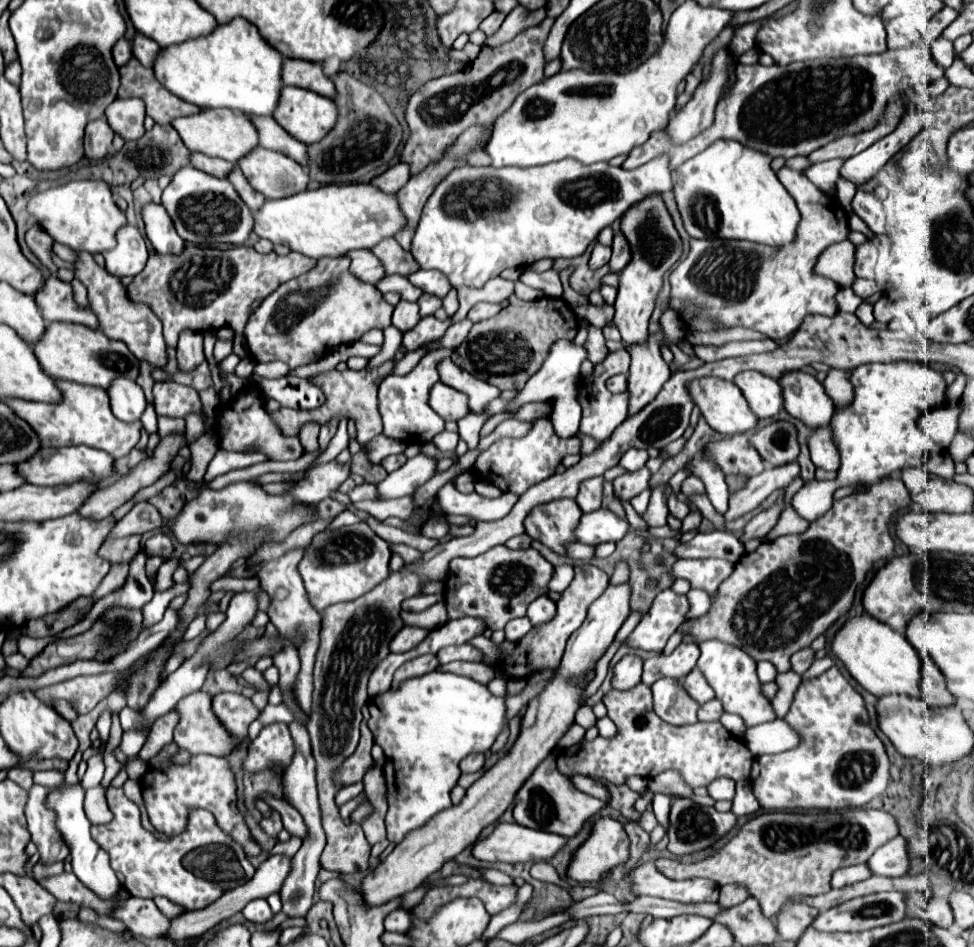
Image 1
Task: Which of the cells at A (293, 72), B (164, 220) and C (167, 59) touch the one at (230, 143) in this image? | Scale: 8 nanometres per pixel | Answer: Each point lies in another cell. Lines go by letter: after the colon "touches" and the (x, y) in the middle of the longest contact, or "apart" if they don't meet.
A: apart
B: apart
C: touches (223, 108)

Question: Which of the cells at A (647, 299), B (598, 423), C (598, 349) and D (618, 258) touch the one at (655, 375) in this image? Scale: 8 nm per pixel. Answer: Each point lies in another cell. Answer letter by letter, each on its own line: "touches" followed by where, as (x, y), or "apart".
A: touches (639, 343)
B: touches (631, 359)
C: apart
D: apart

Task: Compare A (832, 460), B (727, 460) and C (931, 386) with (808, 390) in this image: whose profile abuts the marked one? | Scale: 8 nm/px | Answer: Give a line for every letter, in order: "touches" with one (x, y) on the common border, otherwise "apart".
A: touches (820, 427)
B: apart
C: touches (832, 415)

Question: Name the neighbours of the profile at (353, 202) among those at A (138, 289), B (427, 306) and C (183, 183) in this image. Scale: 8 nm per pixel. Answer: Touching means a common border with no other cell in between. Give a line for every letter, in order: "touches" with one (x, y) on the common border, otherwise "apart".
A: touches (303, 254)
B: apart
C: touches (252, 223)

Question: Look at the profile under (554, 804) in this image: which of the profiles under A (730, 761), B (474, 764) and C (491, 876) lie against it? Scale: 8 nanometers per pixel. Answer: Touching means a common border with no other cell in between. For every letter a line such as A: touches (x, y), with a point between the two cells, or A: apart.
A: touches (558, 769)
B: apart
C: apart

